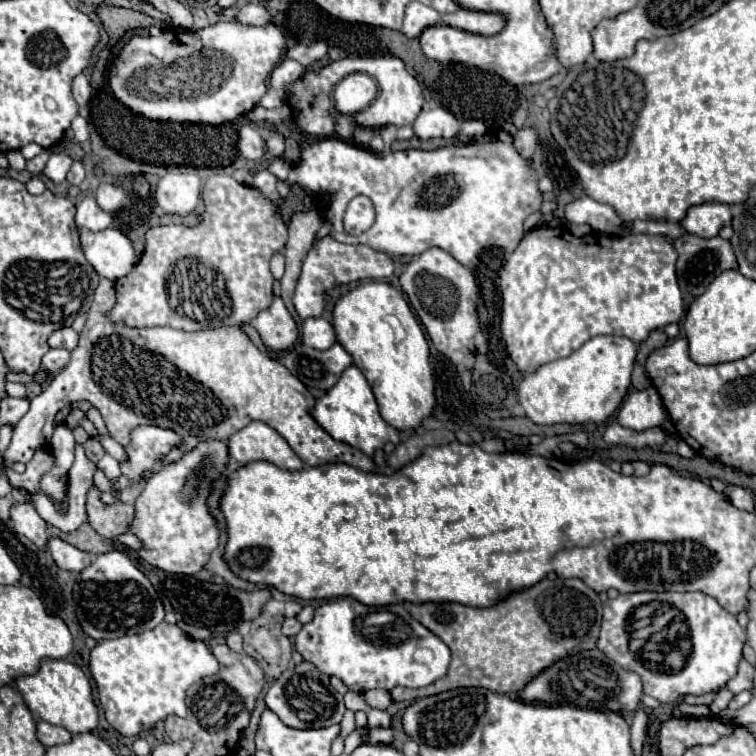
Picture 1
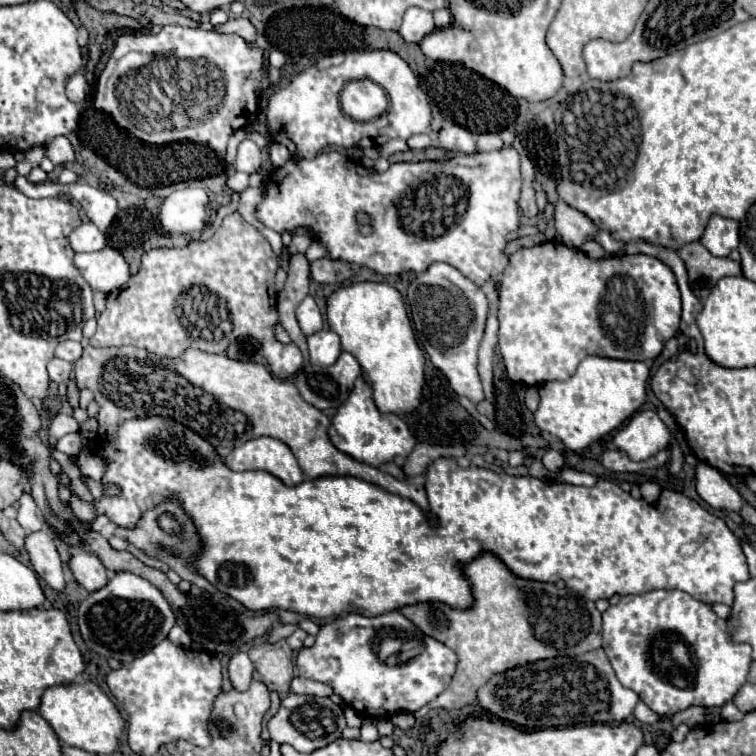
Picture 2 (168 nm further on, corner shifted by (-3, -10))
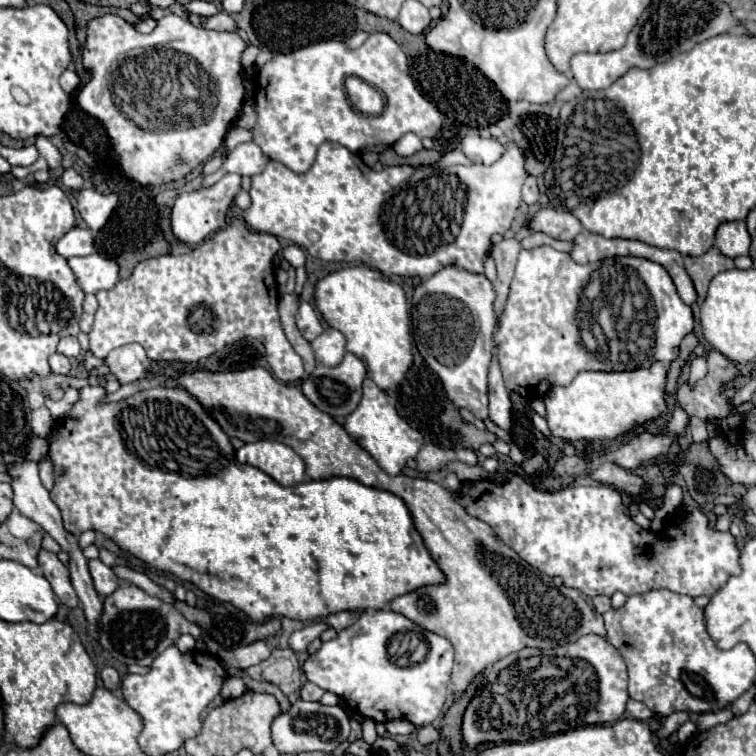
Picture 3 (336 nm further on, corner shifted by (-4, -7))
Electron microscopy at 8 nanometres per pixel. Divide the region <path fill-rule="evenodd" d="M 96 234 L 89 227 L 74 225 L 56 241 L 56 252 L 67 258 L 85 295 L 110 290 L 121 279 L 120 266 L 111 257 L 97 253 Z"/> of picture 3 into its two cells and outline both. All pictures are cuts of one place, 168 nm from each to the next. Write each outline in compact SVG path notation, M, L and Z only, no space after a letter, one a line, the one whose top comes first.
M74 225L69 232L56 241L56 252L64 258L88 256L97 253L96 234L89 227Z
M93 253L88 256L67 258L85 295L110 290L121 279L120 266L111 257Z

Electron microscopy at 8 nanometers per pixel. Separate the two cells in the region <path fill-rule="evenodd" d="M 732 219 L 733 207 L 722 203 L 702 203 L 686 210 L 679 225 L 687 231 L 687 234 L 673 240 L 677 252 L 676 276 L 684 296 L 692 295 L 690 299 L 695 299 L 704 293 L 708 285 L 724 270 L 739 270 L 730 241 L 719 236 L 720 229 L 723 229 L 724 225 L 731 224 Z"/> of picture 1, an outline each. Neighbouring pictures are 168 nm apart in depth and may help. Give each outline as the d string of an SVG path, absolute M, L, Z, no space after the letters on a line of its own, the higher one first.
M702 203L689 207L679 225L697 237L708 239L719 235L724 225L731 224L733 207L722 203Z
M685 234L683 237L673 240L673 244L677 252L676 276L678 286L684 296L692 295L690 299L695 299L704 293L708 285L724 270L739 270L732 245L729 240L722 236L716 235L705 239L693 234Z

